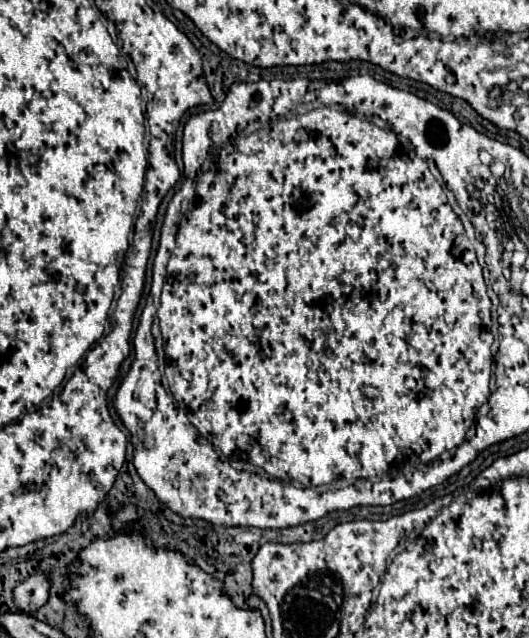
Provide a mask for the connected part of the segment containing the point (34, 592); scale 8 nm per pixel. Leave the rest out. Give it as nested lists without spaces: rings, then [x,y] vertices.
[[[33,574],[13,590],[15,606],[25,614],[35,614],[49,598],[47,574]]]

